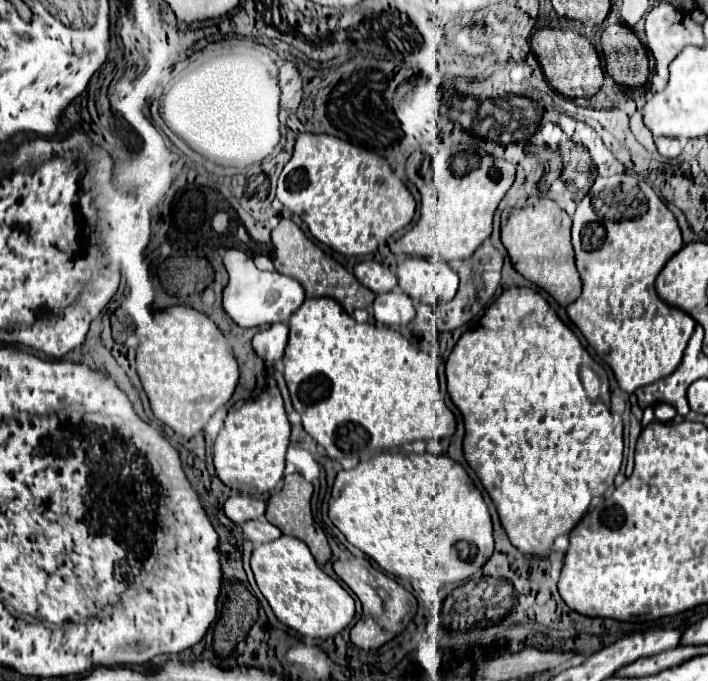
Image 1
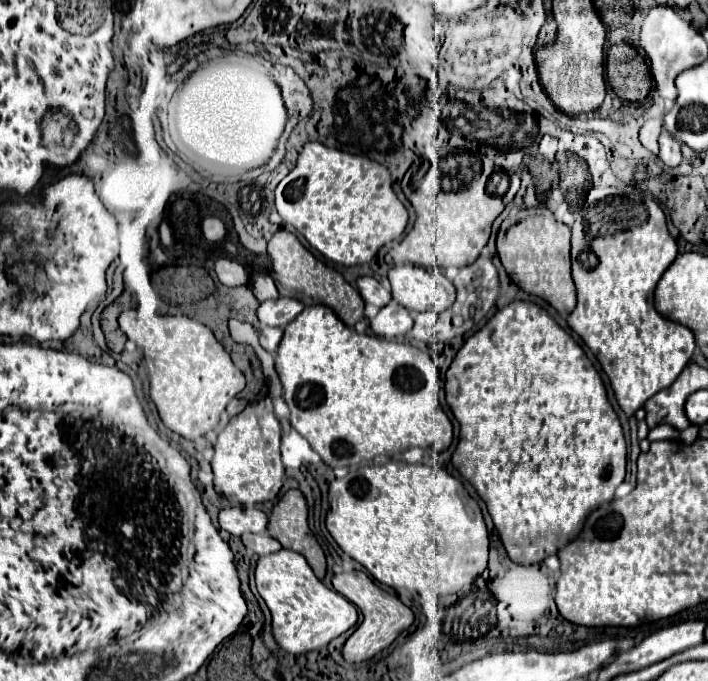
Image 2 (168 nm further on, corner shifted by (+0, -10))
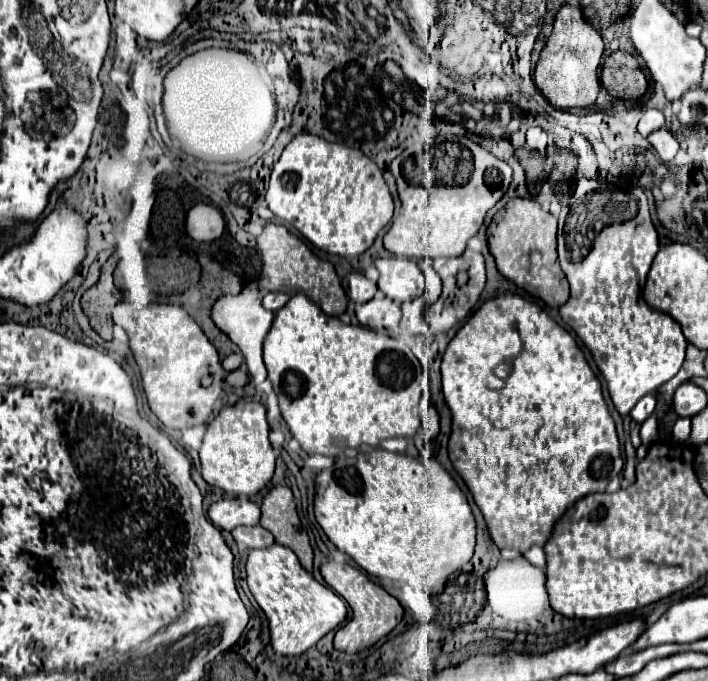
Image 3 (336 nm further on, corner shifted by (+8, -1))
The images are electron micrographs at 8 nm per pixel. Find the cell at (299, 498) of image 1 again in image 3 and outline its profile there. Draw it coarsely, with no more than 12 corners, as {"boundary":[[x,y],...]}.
{"boundary":[[289,486],[263,498],[261,526],[291,548],[307,572],[313,548]]}

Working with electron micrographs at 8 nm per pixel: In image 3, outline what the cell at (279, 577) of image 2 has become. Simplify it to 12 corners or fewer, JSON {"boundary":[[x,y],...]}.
{"boundary":[[289,548],[248,550],[271,646],[299,656],[347,618]]}

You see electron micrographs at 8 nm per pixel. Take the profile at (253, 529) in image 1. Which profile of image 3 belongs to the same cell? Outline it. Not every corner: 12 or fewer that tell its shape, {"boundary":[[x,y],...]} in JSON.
{"boundary":[[259,524],[237,526],[231,534],[247,548],[275,544],[273,534]]}

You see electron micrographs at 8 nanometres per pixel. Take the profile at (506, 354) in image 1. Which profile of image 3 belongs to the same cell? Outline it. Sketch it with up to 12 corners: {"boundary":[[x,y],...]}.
{"boundary":[[487,300],[441,362],[449,458],[525,554],[623,458],[581,348]]}

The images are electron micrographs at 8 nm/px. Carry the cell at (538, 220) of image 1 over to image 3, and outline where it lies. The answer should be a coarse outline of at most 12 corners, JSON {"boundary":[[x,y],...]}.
{"boundary":[[509,200],[487,240],[507,280],[549,308],[569,300],[557,218]]}

